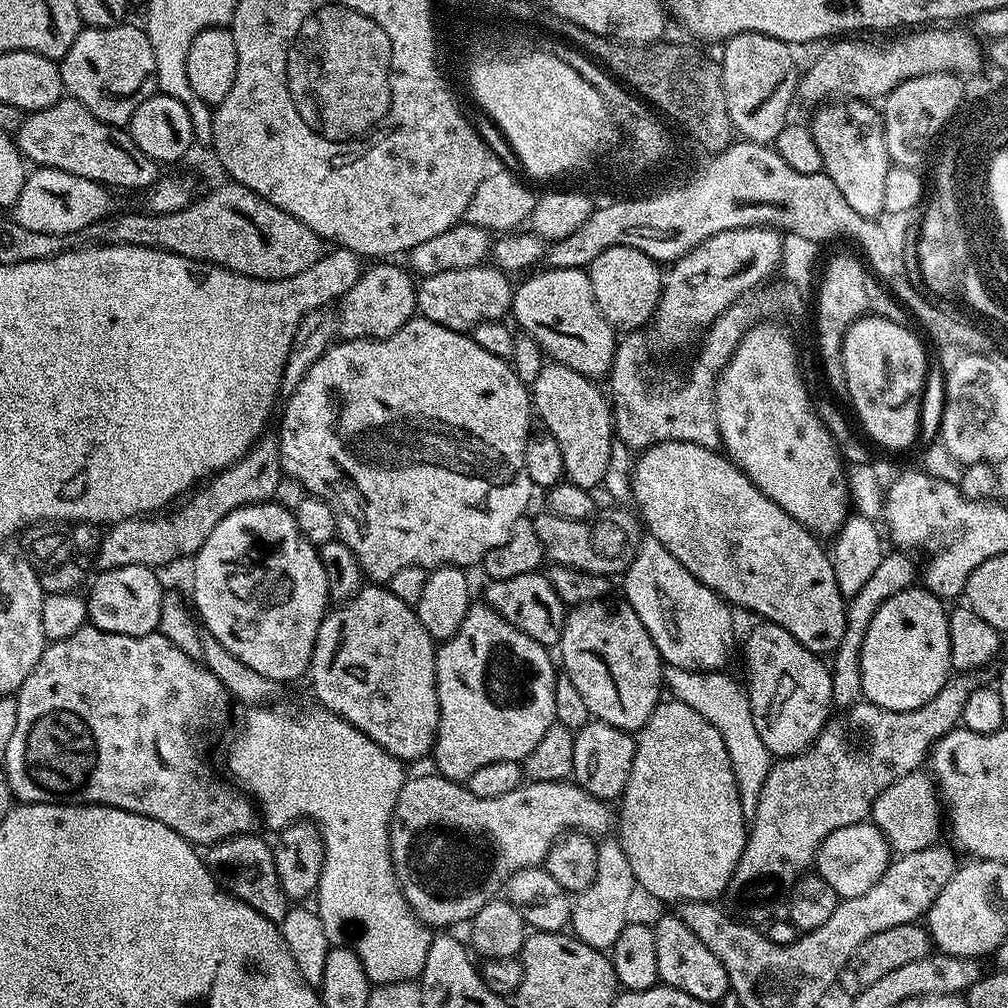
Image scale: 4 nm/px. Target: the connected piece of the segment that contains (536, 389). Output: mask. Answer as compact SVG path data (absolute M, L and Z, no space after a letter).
M545 363L542 374L530 386L532 406L539 423L554 434L564 459L564 475L573 484L596 490L604 483L606 468L610 466L611 442L614 437L612 406L609 397L591 376L578 374L570 366Z

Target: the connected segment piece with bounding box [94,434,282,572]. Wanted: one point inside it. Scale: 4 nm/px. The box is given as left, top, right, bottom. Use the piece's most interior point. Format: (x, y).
(254, 479)

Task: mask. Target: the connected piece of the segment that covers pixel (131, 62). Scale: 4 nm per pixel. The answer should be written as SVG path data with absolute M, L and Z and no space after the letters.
M131 22L115 24L113 28L89 28L85 27L74 38L74 46L66 50L64 59L59 61L60 80L64 84L64 92L71 99L82 102L90 114L94 114L102 122L117 126L127 126L134 110L146 102L157 91L156 87L156 59L154 50L148 41L148 35L143 27L136 28Z

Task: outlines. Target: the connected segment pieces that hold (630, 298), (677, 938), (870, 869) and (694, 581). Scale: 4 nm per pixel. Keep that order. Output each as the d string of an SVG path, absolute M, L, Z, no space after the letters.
M610 246L610 250L602 250L602 254L588 265L586 271L594 290L594 302L613 329L632 334L655 317L662 287L660 268L657 261L630 246Z
M664 914L652 928L654 947L658 957L659 983L668 984L672 988L682 990L702 1002L715 1005L730 991L726 969L722 962L714 958L711 950L702 943L702 938L682 922L679 914Z
M867 820L844 826L828 834L816 851L814 870L820 879L834 890L839 899L854 898L866 894L888 869L891 861L892 851L888 840L876 824Z
M645 535L638 546L638 554L634 562L622 574L624 580L623 599L642 618L642 626L650 634L654 646L658 646L660 658L665 665L673 664L682 666L686 670L698 670L699 672L718 672L725 667L728 660L728 651L732 648L732 612L728 601L722 599L717 592L707 588L662 542L658 542L654 537Z

